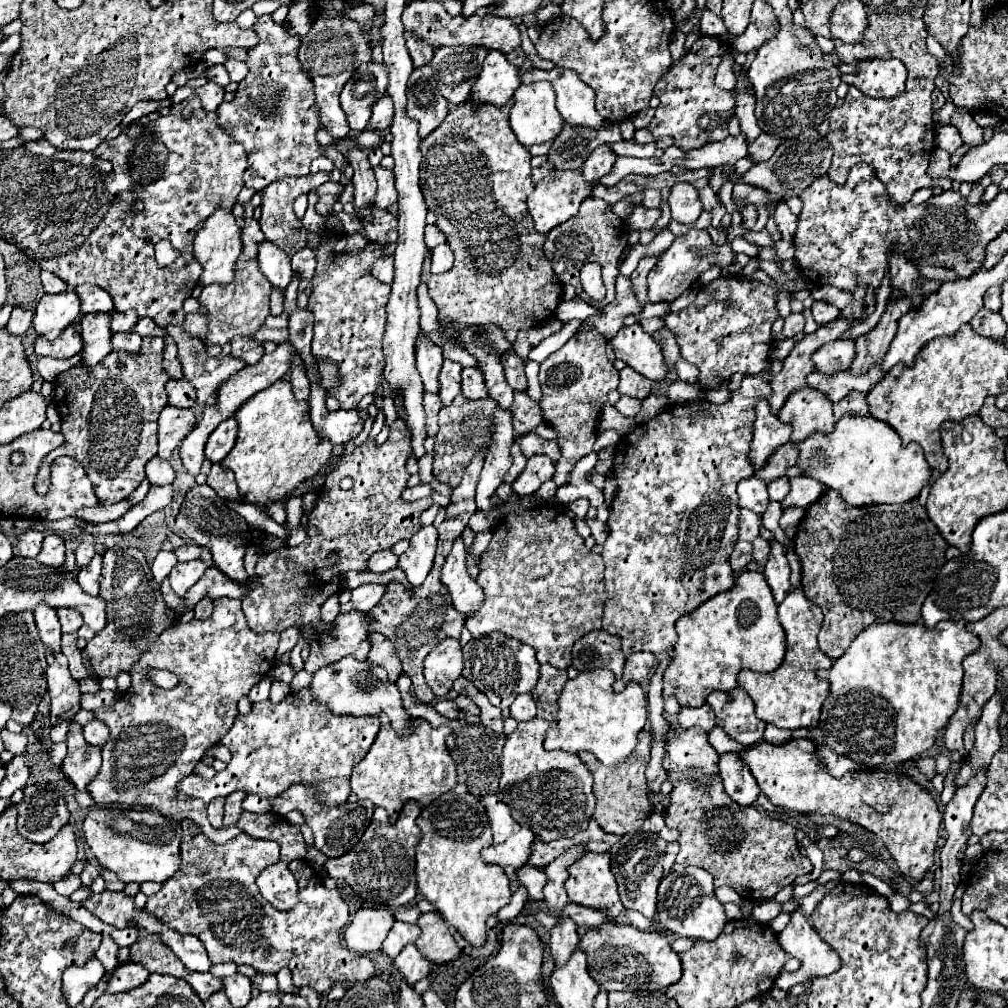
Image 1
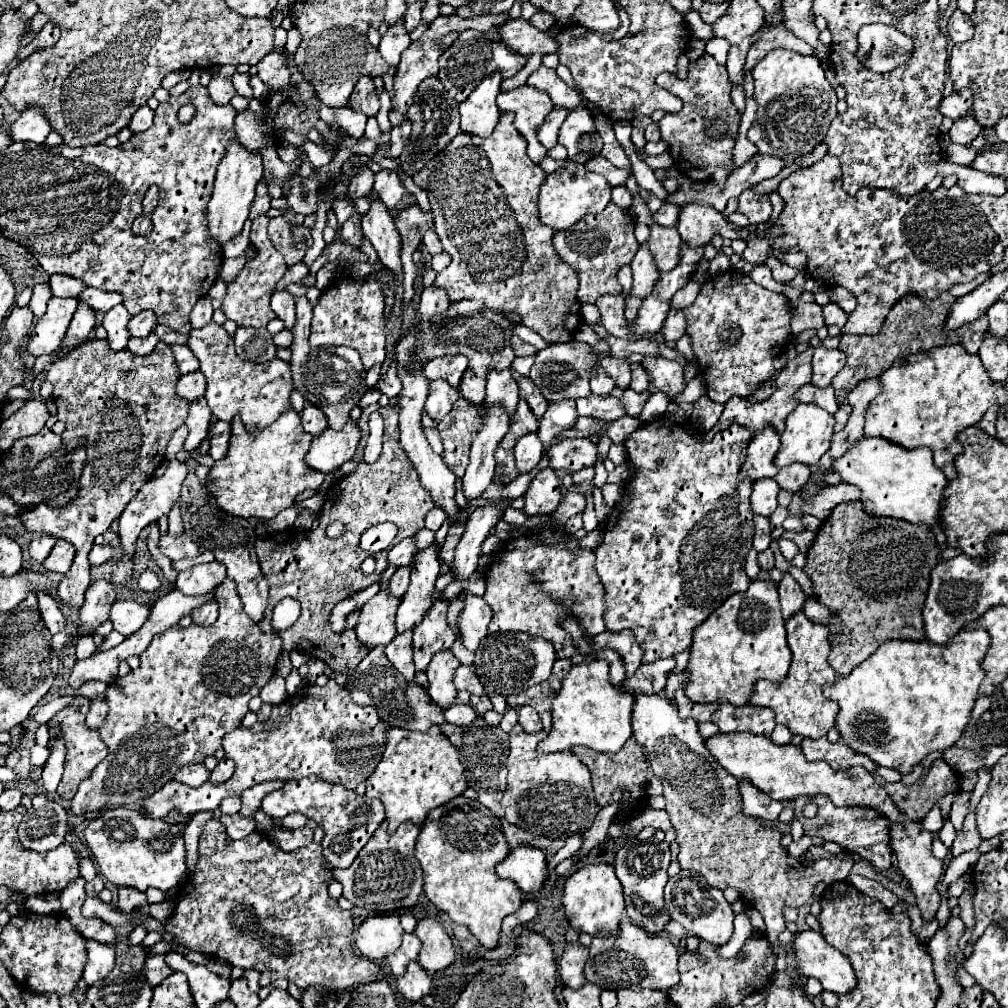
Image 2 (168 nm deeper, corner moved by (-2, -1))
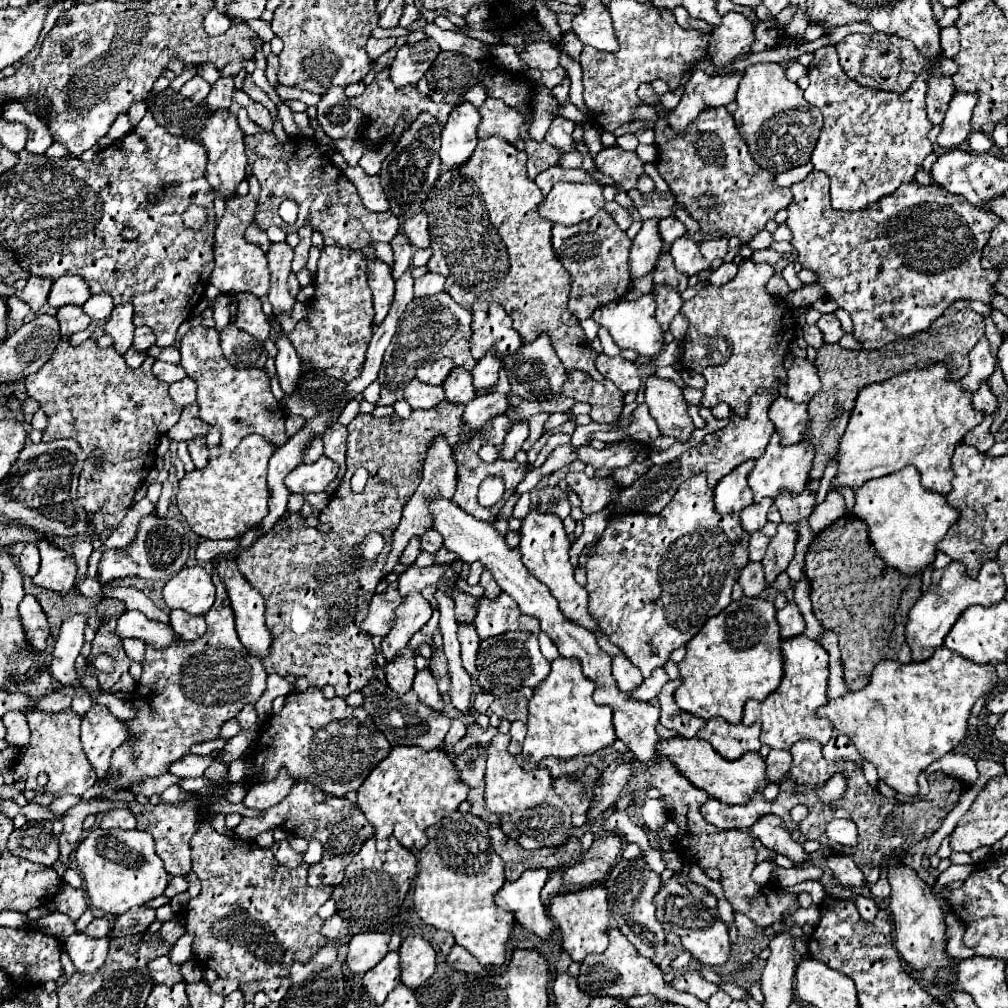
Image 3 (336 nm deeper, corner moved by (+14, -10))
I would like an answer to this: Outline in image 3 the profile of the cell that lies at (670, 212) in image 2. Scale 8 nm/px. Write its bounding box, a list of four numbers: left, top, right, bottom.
[658,217,686,247]

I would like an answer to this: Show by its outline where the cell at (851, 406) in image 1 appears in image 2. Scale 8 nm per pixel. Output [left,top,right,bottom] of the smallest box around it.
[832,292,988,430]

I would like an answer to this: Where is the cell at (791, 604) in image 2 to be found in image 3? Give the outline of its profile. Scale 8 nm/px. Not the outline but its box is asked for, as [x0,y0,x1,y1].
[776,601,806,637]

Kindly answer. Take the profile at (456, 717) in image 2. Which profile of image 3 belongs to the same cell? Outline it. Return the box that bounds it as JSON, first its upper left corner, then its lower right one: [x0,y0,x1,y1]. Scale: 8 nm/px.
[444,719,466,745]

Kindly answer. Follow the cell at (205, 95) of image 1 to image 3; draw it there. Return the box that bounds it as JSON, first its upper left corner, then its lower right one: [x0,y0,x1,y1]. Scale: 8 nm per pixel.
[204,77,234,111]

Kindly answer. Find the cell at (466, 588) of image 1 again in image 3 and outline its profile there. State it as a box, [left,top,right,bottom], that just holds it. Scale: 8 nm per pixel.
[458,623,480,675]

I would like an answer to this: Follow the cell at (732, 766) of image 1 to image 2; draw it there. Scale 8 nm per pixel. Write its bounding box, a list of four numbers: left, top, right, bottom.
[740,780,782,822]

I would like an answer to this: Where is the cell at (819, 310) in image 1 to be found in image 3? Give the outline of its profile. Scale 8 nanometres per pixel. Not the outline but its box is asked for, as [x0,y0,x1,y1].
[816,313,844,343]

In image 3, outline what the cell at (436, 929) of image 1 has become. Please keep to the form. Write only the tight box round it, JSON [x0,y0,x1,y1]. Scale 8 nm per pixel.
[398,935,436,989]

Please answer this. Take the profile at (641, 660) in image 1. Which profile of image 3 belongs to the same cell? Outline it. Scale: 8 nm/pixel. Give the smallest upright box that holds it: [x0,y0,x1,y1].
[630,667,668,701]

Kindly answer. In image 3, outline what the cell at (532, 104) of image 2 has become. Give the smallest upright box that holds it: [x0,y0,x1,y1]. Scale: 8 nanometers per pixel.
[478,97,524,149]

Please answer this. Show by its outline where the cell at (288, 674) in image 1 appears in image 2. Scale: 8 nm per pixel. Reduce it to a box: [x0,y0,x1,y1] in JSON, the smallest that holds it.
[260,674,288,706]

